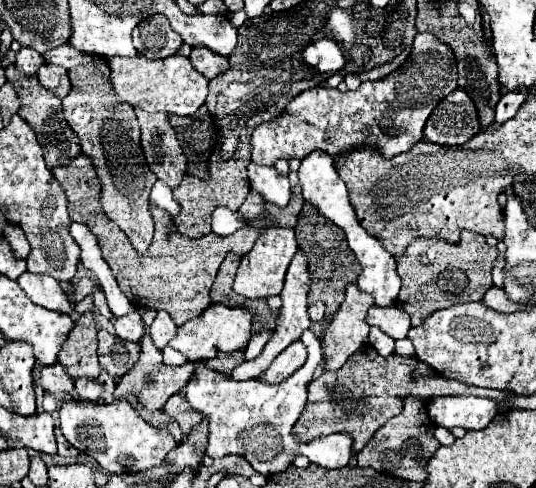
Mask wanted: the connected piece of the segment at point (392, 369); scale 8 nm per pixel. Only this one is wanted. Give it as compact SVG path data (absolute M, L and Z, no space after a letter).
M365 345L365 353L357 351L349 361L337 369L337 371L323 371L321 377L313 379L309 383L309 397L305 411L301 413L299 421L295 423L293 431L301 441L311 441L317 437L325 437L331 433L349 433L353 435L353 451L361 451L361 445L365 445L373 433L385 425L391 417L401 413L403 399L405 397L417 397L423 401L429 401L433 397L447 397L447 395L477 395L477 397L489 397L495 401L503 401L507 397L507 391L495 391L495 389L483 389L465 385L461 381L453 381L447 377L441 377L435 373L435 377L419 377L413 379L413 371L417 367L415 355L397 355L391 353L389 357L381 357L371 345Z

